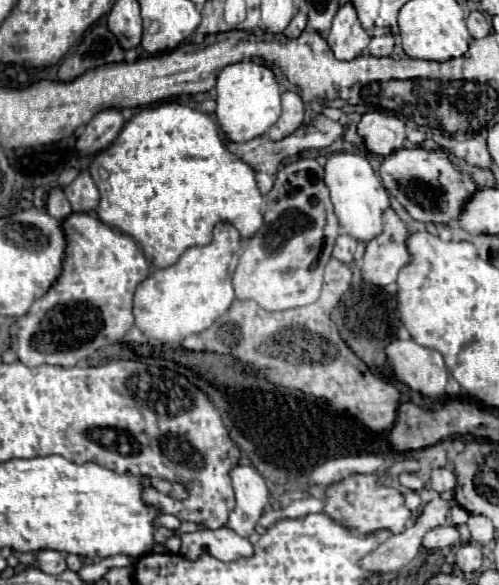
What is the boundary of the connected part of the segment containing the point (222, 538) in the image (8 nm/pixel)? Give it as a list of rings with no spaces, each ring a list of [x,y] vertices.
[[[217,528],[217,530],[199,530],[193,534],[181,536],[181,550],[189,560],[197,560],[203,554],[211,554],[213,558],[221,562],[233,562],[243,556],[253,554],[253,546],[247,538],[235,534],[229,528]]]

